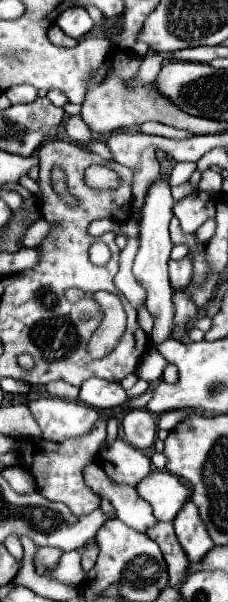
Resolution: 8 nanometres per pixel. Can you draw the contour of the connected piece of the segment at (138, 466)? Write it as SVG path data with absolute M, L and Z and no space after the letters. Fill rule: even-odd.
M121 439L107 445L107 453L105 453L105 445L103 445L99 459L105 461L105 463L101 463L101 467L105 469L107 477L113 483L125 483L125 485L137 487L137 483L151 473L149 457Z

